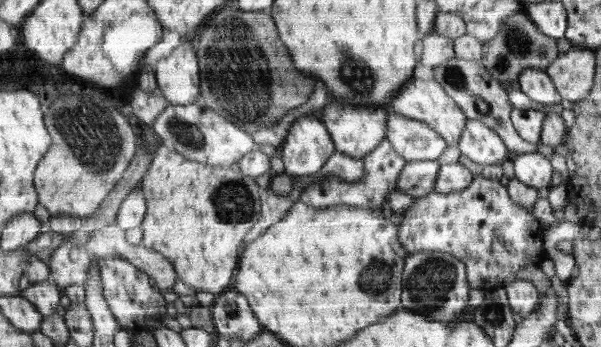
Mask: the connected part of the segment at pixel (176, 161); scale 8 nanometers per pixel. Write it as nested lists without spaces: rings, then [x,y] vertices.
[[[134,113],[132,115],[137,119],[137,123],[131,126],[138,130],[140,138],[144,136],[146,150],[154,149],[153,164],[150,165],[149,172],[141,182],[146,202],[148,202],[148,212],[140,226],[143,230],[142,243],[150,250],[164,254],[174,264],[179,279],[185,285],[201,292],[226,293],[234,280],[234,272],[240,265],[240,258],[245,248],[244,238],[260,218],[261,190],[255,178],[242,171],[235,172],[230,167],[220,167],[187,159],[169,143],[163,143],[162,138],[155,133],[153,124],[144,124]]]

